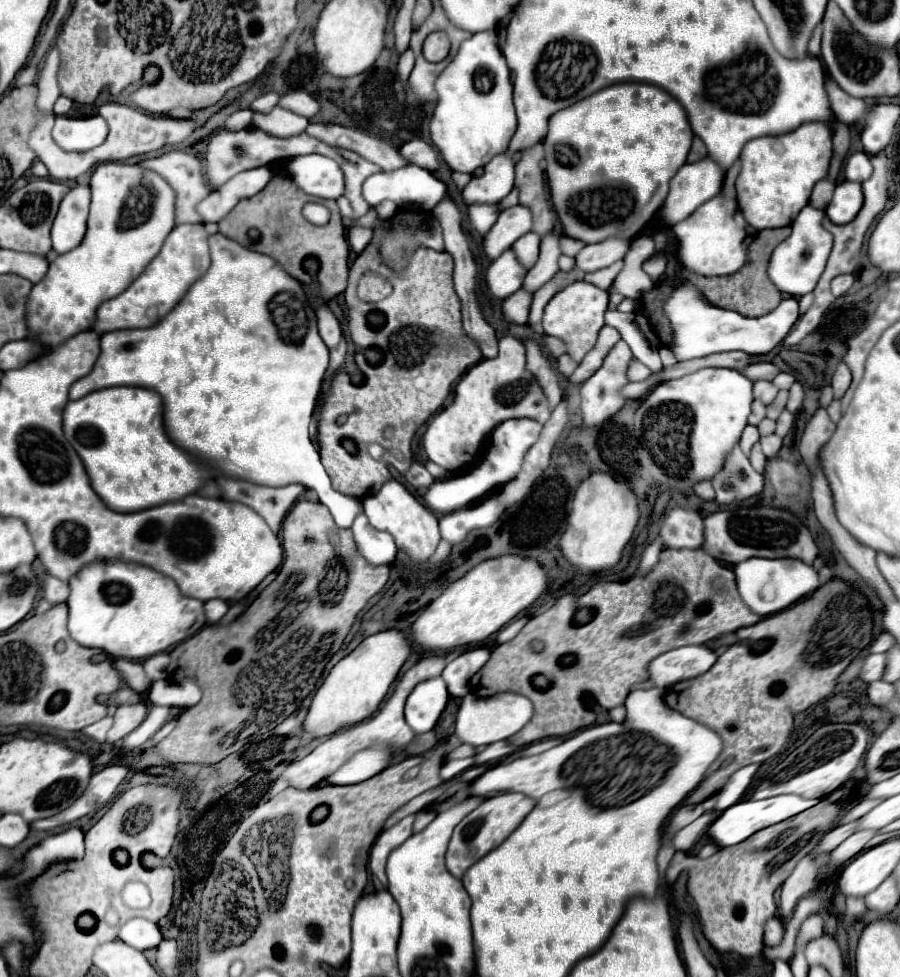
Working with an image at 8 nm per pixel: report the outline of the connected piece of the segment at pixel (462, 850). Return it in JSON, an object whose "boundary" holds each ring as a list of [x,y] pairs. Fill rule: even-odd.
{"boundary":[[[502,793],[492,799],[486,799],[482,807],[476,807],[472,813],[468,813],[454,829],[448,851],[446,851],[446,867],[454,877],[462,877],[468,867],[472,867],[480,857],[484,857],[488,851],[498,847],[522,821],[524,817],[534,809],[536,801],[522,795],[522,793]]]}

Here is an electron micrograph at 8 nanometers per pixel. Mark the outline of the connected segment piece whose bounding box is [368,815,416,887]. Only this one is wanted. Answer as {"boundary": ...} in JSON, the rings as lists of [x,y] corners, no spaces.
{"boundary":[[[408,815],[398,825],[382,831],[380,837],[376,839],[372,851],[370,851],[370,863],[368,863],[368,867],[380,879],[380,883],[384,887],[388,887],[388,883],[386,883],[386,859],[388,859],[390,851],[394,851],[398,845],[402,845],[412,835],[412,823],[414,823],[414,819],[416,819],[414,815]]]}

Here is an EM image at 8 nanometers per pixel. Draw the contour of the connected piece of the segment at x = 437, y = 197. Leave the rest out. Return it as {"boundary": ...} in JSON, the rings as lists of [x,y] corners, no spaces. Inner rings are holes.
{"boundary":[[[408,165],[408,167],[402,167],[402,169],[396,169],[396,171],[380,171],[380,173],[374,173],[372,177],[366,179],[364,183],[364,199],[376,207],[378,203],[382,201],[394,201],[398,207],[404,207],[404,205],[418,205],[426,211],[432,211],[446,195],[446,185],[436,179],[430,171],[422,169],[422,167],[416,167],[416,165]]]}

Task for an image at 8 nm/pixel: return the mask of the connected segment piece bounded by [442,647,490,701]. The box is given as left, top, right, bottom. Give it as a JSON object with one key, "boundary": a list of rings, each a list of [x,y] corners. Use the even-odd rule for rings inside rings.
{"boundary":[[[476,647],[460,657],[456,657],[452,663],[446,665],[442,671],[442,679],[448,685],[448,701],[451,698],[463,698],[468,693],[468,681],[474,673],[482,669],[482,665],[490,659],[488,647]]]}

